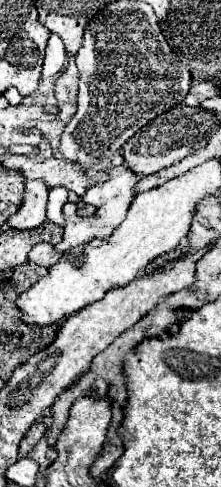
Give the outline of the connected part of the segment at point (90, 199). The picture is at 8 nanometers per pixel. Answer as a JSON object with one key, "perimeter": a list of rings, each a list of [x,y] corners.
{"perimeter":[[[124,167],[124,171],[116,177],[116,179],[110,179],[108,183],[102,183],[102,185],[96,185],[89,189],[85,196],[84,201],[87,204],[94,205],[96,211],[92,215],[78,215],[78,205],[74,203],[66,203],[64,205],[64,232],[62,243],[56,244],[54,247],[57,251],[62,253],[68,251],[70,248],[74,248],[78,245],[86,243],[86,241],[92,241],[92,239],[102,239],[102,237],[110,237],[116,227],[122,223],[122,219],[126,217],[126,211],[134,199],[134,189],[140,181],[140,175],[134,173],[130,167]]]}

